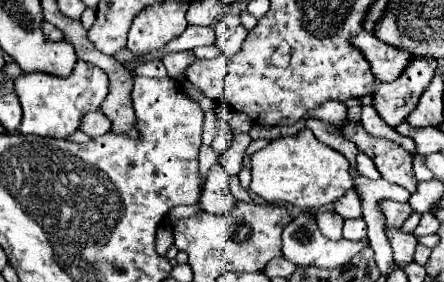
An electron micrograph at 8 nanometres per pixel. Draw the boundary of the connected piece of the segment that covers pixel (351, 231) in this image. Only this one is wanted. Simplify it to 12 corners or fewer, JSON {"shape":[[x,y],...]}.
{"shape":[[346,220],[344,238],[366,240],[368,226],[364,220]]}

